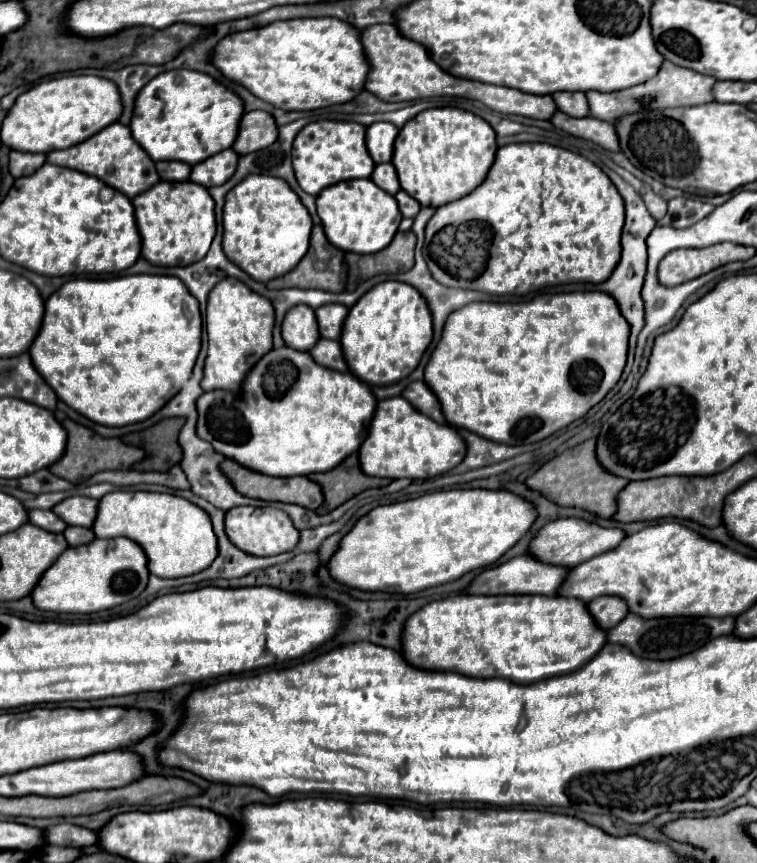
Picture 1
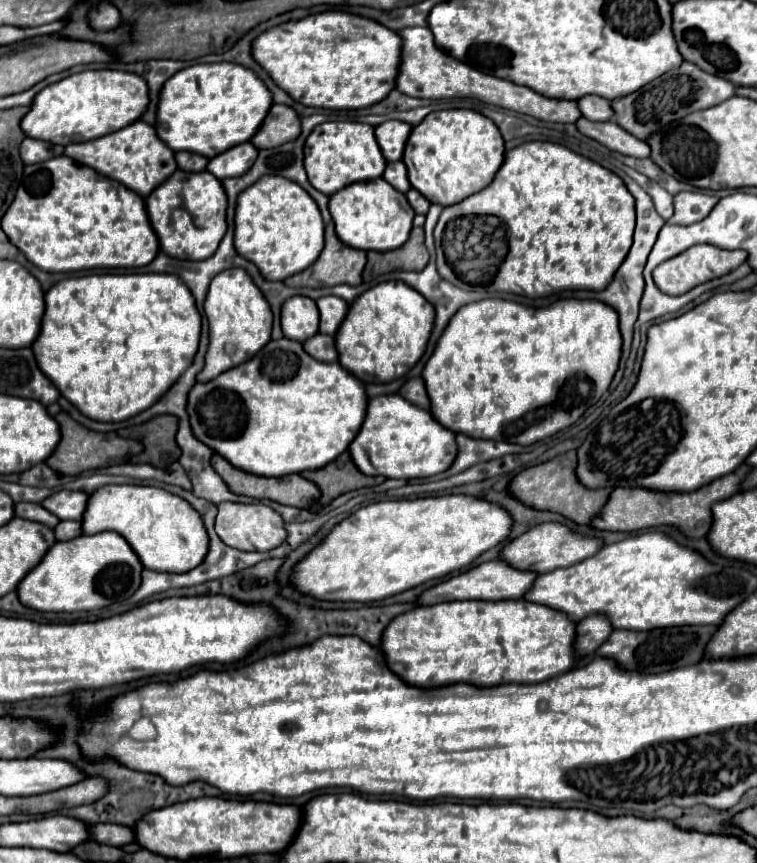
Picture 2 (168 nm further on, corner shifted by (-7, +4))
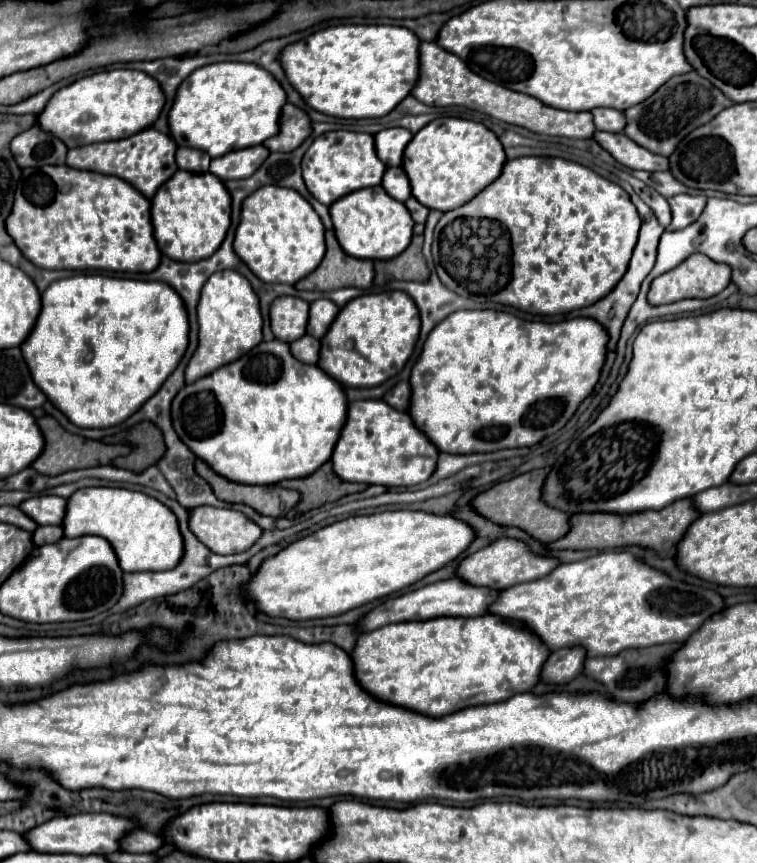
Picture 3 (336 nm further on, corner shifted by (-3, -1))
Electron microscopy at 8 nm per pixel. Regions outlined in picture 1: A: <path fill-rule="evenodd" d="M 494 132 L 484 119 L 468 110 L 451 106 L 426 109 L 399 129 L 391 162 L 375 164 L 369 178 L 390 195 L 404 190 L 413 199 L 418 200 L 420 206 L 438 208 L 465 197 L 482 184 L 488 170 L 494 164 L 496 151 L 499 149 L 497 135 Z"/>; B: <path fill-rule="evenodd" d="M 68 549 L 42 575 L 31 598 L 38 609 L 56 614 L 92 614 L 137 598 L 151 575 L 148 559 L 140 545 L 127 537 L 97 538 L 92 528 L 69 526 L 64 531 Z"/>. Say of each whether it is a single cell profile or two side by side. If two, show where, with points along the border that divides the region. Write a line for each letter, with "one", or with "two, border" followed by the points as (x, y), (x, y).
A: two, border (391, 162), (397, 176), (401, 189)
B: two, border (96, 538), (85, 544), (69, 547)

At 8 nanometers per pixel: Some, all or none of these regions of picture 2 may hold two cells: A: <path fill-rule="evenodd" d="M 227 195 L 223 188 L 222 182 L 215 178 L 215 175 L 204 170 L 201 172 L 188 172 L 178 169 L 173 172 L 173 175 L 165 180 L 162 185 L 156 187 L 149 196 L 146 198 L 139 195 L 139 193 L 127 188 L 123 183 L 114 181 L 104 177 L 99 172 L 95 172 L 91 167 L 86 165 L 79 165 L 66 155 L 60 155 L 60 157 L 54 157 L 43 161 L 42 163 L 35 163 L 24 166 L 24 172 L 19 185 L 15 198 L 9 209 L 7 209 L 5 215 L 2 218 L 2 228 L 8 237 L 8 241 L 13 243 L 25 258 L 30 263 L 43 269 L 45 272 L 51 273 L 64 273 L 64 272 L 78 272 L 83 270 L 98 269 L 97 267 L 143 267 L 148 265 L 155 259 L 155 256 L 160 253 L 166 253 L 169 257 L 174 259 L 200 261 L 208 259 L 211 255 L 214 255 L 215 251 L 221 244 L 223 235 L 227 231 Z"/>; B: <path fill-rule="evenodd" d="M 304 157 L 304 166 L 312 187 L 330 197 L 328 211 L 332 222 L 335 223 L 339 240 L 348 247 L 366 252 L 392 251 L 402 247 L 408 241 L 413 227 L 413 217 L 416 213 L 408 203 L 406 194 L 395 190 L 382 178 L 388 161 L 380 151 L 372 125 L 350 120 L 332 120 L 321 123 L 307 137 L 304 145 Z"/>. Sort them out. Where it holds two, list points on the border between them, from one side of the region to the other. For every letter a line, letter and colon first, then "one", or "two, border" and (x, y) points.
A: two, border (144, 198), (146, 215), (156, 236), (160, 251)
B: two, border (381, 177), (347, 184), (329, 196)

